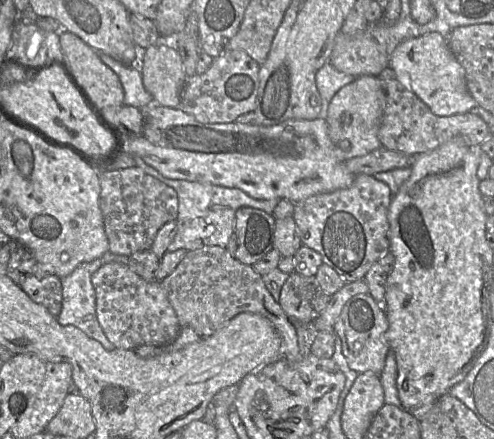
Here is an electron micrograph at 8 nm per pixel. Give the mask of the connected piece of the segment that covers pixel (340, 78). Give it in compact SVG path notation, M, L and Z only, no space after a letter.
M329 61L317 71L315 83L321 97L319 118L326 120L328 106L335 93L355 79L335 69Z

